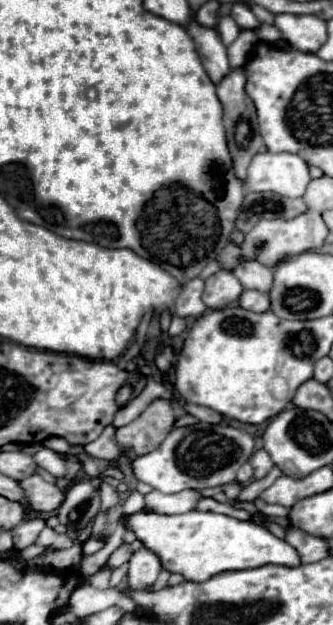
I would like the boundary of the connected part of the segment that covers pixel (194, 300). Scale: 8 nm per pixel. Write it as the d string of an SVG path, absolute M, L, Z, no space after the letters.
M201 278L189 280L175 300L175 314L183 318L201 316L207 310L207 306L201 300L201 294L203 294L203 280Z

